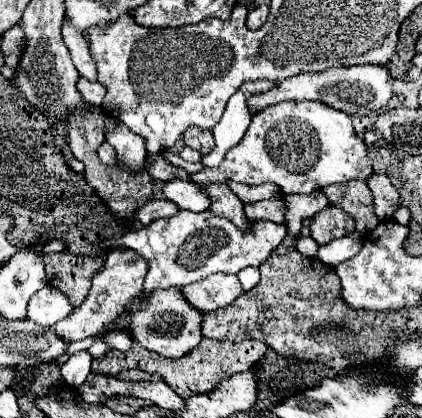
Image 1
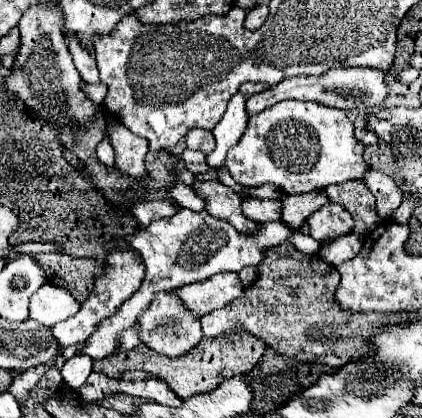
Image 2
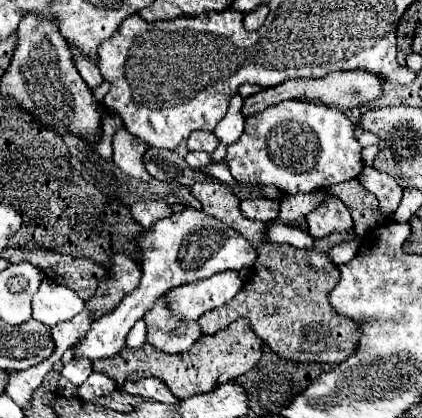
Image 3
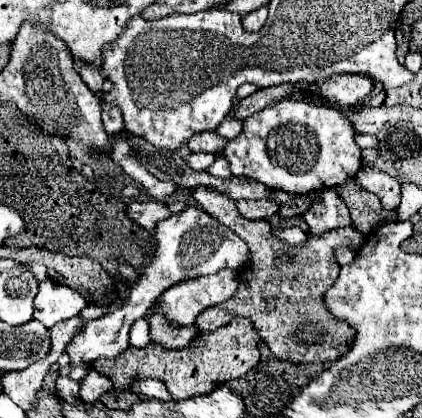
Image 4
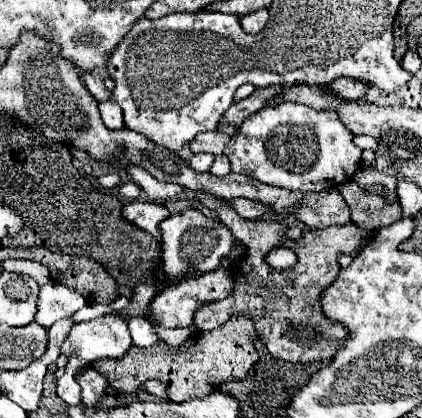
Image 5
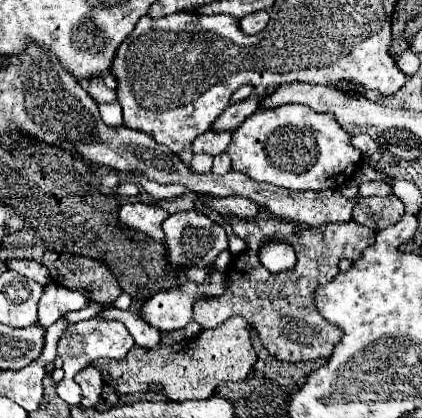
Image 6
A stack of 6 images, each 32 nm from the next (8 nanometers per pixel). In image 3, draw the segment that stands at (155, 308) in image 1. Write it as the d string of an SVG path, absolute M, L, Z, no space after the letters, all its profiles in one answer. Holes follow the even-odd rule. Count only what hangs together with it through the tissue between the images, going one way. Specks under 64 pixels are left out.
M160 296L160 300L156 300L156 304L144 314L144 322L148 326L146 340L154 348L170 354L190 350L190 346L202 336L198 322L186 324L172 316L164 296Z

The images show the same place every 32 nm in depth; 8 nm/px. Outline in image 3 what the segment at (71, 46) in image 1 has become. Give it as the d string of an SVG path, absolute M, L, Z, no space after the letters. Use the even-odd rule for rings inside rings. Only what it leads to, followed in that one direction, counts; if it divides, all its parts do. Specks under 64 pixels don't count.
M72 50L74 54L74 64L76 64L76 70L80 72L82 80L90 86L90 88L98 88L104 78L100 76L100 70L98 70L98 64L94 60L88 60L86 56L80 56L76 50Z

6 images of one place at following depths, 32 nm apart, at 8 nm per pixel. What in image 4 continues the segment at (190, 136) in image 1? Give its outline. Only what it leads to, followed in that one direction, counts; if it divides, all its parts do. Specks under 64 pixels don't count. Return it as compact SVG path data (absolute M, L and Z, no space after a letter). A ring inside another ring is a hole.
M198 132L196 136L192 136L192 140L188 142L188 148L192 152L210 152L210 154L218 154L220 150L224 150L226 146L226 138L216 134L216 132Z

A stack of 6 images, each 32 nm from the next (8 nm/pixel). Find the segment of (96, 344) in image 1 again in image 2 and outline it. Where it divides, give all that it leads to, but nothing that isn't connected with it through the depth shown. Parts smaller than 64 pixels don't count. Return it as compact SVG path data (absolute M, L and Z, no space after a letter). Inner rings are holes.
M188 208L178 210L172 218L162 218L152 222L148 228L142 228L140 232L128 236L126 240L142 256L146 266L146 276L142 280L140 290L134 292L116 310L116 316L112 314L106 320L102 320L80 348L80 354L90 356L92 360L112 356L118 350L118 336L136 324L140 312L148 310L148 306L152 304L158 292L170 292L174 288L206 280L218 272L240 272L244 266L256 266L262 260L266 248L278 246L282 242L290 242L297 250L302 250L306 254L317 253L320 249L319 242L308 234L302 234L300 230L292 230L284 222L262 224L254 236L244 236L228 222L214 218L204 210L194 212Z

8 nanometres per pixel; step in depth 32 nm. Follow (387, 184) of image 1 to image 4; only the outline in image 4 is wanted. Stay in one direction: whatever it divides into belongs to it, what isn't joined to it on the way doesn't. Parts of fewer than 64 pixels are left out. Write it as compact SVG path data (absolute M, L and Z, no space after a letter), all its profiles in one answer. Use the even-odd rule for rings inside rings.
M362 166L354 179L366 190L380 196L384 208L396 208L400 202L400 184L396 178L372 168Z

